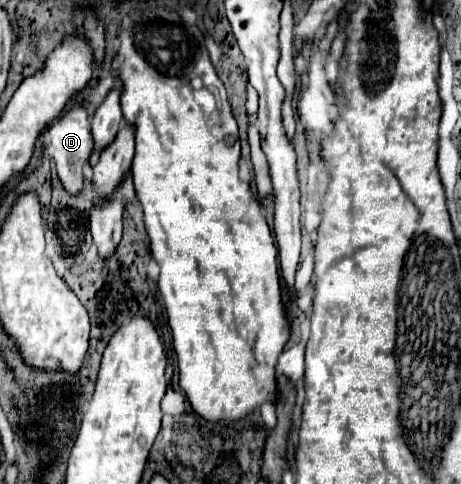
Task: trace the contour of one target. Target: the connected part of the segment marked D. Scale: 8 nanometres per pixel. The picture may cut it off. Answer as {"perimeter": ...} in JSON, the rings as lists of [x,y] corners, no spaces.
{"perimeter":[[[72,107],[68,113],[64,113],[54,125],[48,129],[48,149],[50,157],[56,163],[58,177],[62,181],[62,187],[70,195],[78,195],[84,189],[84,165],[94,163],[94,139],[92,139],[92,129],[90,129],[90,119],[88,111],[84,107]]]}

